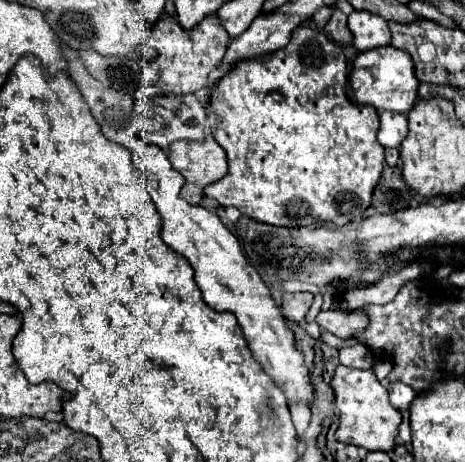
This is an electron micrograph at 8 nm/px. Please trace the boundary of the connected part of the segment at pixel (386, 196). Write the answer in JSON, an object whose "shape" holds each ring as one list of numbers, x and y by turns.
{"shape":[[386,166,378,186,374,188,370,210,378,214,404,210,410,206,410,198,412,198,412,190,402,178,402,168]]}

